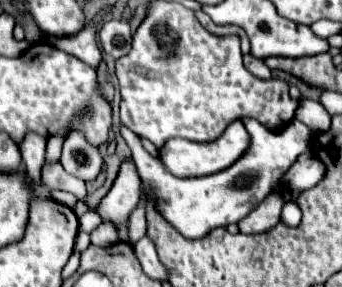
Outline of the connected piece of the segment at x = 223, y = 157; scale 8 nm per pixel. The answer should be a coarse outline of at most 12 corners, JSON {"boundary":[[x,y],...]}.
{"boundary":[[233,121],[211,143],[169,139],[159,151],[179,177],[231,167],[249,149],[249,133]]}

